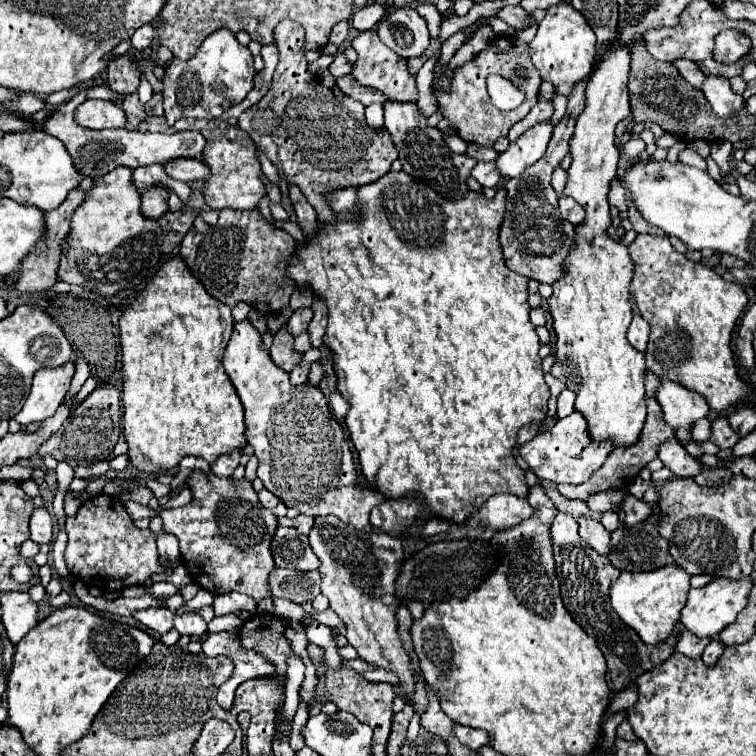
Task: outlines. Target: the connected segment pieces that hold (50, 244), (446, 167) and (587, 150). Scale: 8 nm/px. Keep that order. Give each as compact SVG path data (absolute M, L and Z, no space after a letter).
M84 178L80 182L78 188L74 188L68 198L62 202L60 208L56 210L50 210L50 212L44 212L44 234L42 238L38 240L38 244L34 246L34 250L30 250L26 262L22 262L20 270L18 270L18 276L16 276L16 288L20 294L26 294L26 292L44 292L48 288L52 288L56 284L56 268L58 268L58 258L60 258L60 246L70 230L70 218L74 214L74 210L82 204L84 200L84 192L90 190L94 186L94 180L92 178Z
M386 100L384 104L384 128L390 132L392 142L398 150L398 160L402 162L402 170L410 174L412 178L430 184L438 194L448 196L450 200L462 198L468 192L468 178L472 168L476 166L474 158L454 154L450 148L446 148L446 142L442 138L442 132L438 128L428 126L428 118L418 110L416 102L396 102Z
M602 48L602 60L598 62L594 74L590 76L586 88L586 108L576 120L576 130L570 138L570 156L572 164L568 168L566 188L560 196L574 198L584 210L584 220L574 228L576 230L576 246L570 250L570 256L564 260L564 276L552 284L552 296L548 298L548 310L552 316L552 328L556 332L554 346L554 364L552 372L560 372L570 388L576 394L574 408L582 412L588 422L588 432L594 440L610 438L614 446L630 446L638 442L642 424L646 420L646 402L644 402L644 354L636 348L630 348L626 340L626 330L632 322L632 304L630 304L630 280L634 278L634 262L628 254L628 246L612 240L608 236L608 228L612 224L608 192L610 182L616 178L618 168L618 148L614 144L614 128L620 120L630 114L628 104L628 72L630 72L630 52L626 48Z

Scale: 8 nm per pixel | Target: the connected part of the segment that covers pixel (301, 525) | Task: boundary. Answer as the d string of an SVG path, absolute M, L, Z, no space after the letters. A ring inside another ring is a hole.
M284 516L278 518L278 521L280 525L296 528L296 530L302 532L302 534L308 534L310 528L312 528L312 524L314 524L314 518L310 518L310 516L298 516L298 518L294 518L294 520L290 520L290 518Z

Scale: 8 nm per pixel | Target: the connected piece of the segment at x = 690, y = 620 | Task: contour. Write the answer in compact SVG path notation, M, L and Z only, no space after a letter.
M716 578L710 584L706 584L704 588L698 590L690 590L688 594L688 602L682 608L682 616L680 622L694 632L700 638L714 638L718 632L722 632L726 626L730 626L738 612L748 604L748 594L752 588L752 580L750 578L742 578L742 580L724 580L724 578Z

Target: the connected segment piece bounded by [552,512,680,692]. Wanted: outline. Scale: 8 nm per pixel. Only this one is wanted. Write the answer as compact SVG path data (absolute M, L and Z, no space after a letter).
M558 514L552 524L552 540L554 540L554 560L556 560L556 576L560 580L560 592L564 606L572 614L572 618L598 642L598 648L604 652L604 658L608 662L608 682L610 690L618 692L624 688L620 678L628 678L634 682L638 676L654 668L656 664L662 664L674 654L674 644L678 640L680 628L674 630L674 634L656 644L648 646L640 640L640 636L628 628L626 622L620 620L620 616L610 606L610 584L620 576L620 570L614 568L604 556L594 552L580 536L578 536L578 524L570 514Z

